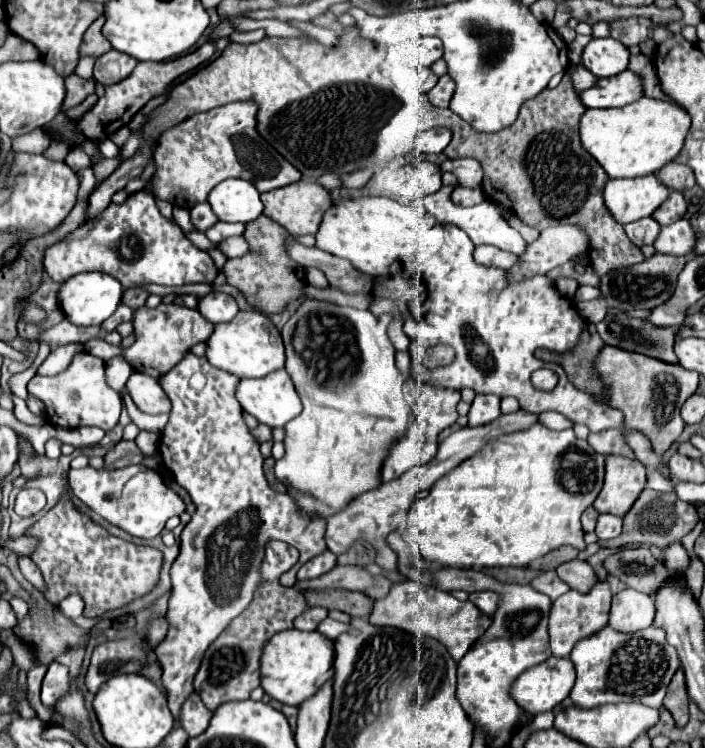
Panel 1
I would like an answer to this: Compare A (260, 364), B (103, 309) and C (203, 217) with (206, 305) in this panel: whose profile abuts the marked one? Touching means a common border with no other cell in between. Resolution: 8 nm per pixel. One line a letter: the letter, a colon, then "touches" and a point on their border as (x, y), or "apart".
A: touches (229, 320)
B: apart
C: apart

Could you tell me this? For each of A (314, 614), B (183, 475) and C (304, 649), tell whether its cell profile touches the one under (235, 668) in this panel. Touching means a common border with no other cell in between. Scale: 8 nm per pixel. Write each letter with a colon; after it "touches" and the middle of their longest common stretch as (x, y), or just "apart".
A: touches (299, 615)
B: touches (253, 596)
C: touches (263, 650)

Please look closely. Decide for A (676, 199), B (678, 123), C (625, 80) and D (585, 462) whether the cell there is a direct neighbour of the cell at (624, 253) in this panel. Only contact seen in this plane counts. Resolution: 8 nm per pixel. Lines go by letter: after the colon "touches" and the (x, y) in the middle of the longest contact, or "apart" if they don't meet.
A: apart
B: touches (587, 150)
C: touches (582, 101)
D: apart

